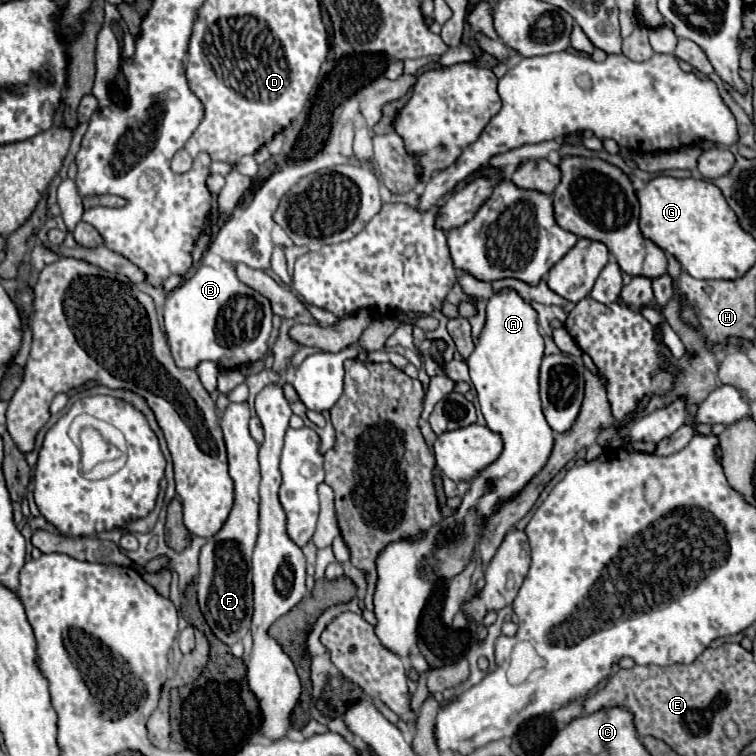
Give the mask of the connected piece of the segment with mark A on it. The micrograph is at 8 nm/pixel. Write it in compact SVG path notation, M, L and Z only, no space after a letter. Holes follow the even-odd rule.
M513 288L495 292L487 302L487 320L475 344L475 350L467 358L469 376L477 390L477 400L487 426L501 434L503 452L495 464L487 466L465 494L463 504L453 516L427 530L421 540L401 540L389 544L377 558L379 582L375 590L375 634L383 646L391 648L399 656L407 656L417 644L417 626L423 606L427 604L435 574L439 578L451 578L463 570L463 564L471 558L479 542L483 520L495 512L499 500L515 496L527 480L531 480L539 468L547 462L553 448L553 430L549 428L539 400L539 364L543 358L543 336L539 334L537 312L525 302ZM435 568L435 574L433 574Z

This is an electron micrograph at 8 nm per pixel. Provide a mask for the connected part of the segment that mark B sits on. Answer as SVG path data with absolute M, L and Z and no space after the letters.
M221 262L221 268L201 266L187 282L169 292L165 302L165 330L179 368L197 368L199 362L211 360L223 370L233 370L263 358L273 328L271 320L271 302L243 284L231 262Z

